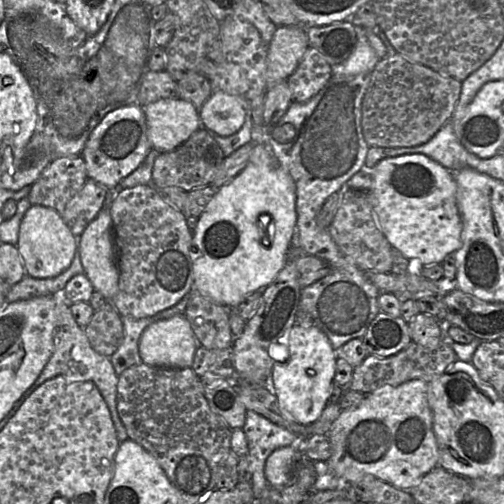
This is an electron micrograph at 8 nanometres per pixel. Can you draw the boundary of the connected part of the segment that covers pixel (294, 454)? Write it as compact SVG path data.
M285 446L274 450L266 460L265 477L268 485L276 488L287 486L294 469L304 457L295 446Z

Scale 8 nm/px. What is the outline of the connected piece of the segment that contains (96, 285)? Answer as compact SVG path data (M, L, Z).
M104 206L78 237L78 252L94 290L111 301L118 291L119 270L109 206Z

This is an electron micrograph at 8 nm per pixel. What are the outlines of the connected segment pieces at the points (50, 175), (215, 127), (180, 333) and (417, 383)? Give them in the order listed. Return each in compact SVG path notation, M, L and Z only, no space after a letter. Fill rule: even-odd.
M81 155L55 157L32 184L27 198L32 205L53 208L61 215L87 179L86 164Z
M215 90L199 109L201 127L218 136L231 136L241 129L249 110L246 99Z
M185 315L148 326L139 341L142 362L152 367L191 368L198 341Z
M414 379L398 386L384 385L365 394L356 408L341 411L326 435L332 448L326 463L342 485L360 480L363 476L374 476L398 489L410 491L433 468L439 466L439 450L429 406L429 384L422 380Z

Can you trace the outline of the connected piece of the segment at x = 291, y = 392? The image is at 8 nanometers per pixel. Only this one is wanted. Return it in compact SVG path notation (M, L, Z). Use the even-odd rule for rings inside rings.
M294 325L284 338L282 345L287 346L289 356L284 362L276 361L272 369L272 388L277 397L282 415L290 422L309 426L319 420L329 402L331 386L336 373L336 351L332 348L327 336L315 325L302 327Z

